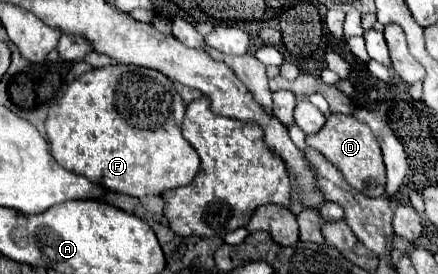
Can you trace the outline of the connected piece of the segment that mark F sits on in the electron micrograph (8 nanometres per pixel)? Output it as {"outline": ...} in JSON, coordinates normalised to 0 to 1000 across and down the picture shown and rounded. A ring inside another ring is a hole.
{"outline":[[[253,234],[203,255],[167,292],[116,380],[103,474],[116,562],[135,606],[167,635],[194,642],[253,701],[326,723],[340,708],[372,708],[386,686],[422,679],[454,620],[454,569],[445,540],[413,496],[418,423],[422,372],[381,277],[322,241]]]}

